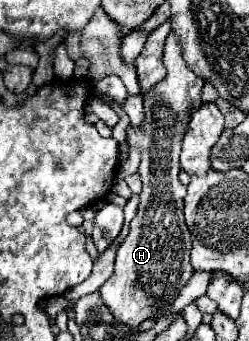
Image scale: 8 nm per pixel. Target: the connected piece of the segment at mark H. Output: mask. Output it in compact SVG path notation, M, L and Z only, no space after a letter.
M170 21L162 23L156 31L152 31L148 35L146 45L144 45L140 57L136 59L136 75L140 79L140 89L142 89L142 93L148 93L148 95L144 95L146 117L144 117L144 123L140 127L130 125L126 129L126 143L136 147L140 151L140 155L142 155L142 163L140 163L138 173L142 177L144 187L142 187L142 193L140 193L138 213L130 223L130 233L118 247L114 275L100 287L100 299L104 301L104 305L110 309L110 313L116 319L120 319L122 323L128 323L128 325L140 325L142 321L154 317L158 313L160 305L164 305L168 301L174 301L178 297L180 289L186 285L186 279L192 275L192 265L190 265L190 247L192 247L192 243L190 243L190 231L188 231L188 227L184 223L184 211L182 211L184 209L186 187L178 181L178 171L180 171L178 157L180 157L182 137L184 137L184 131L188 127L188 119L192 117L192 111L196 111L196 107L200 105L200 93L202 93L204 81L200 77L196 77L186 67L186 63L182 59L182 53L180 53L180 43L176 41L176 37L172 33L170 35L168 33L170 33Z

